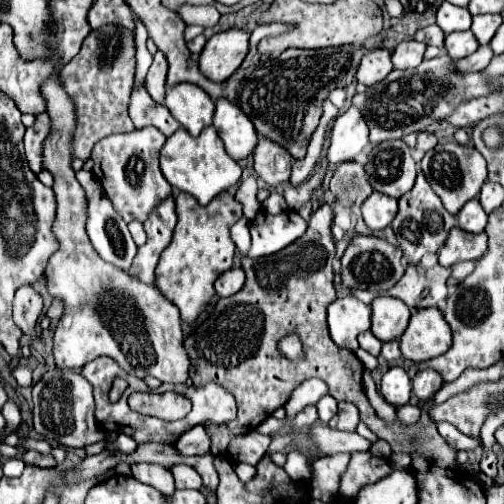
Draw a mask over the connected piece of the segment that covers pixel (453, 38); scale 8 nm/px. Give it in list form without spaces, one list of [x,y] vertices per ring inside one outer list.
[[[465,30],[465,32],[451,32],[451,34],[445,36],[447,54],[449,54],[453,60],[459,60],[459,58],[469,56],[471,52],[475,52],[477,46],[479,46],[479,42],[477,42],[477,38],[473,36],[471,30]]]

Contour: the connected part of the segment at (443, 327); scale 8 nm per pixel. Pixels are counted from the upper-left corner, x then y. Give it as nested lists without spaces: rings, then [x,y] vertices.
[[[423,308],[411,316],[401,340],[401,354],[411,362],[431,360],[451,346],[451,328],[439,308]]]

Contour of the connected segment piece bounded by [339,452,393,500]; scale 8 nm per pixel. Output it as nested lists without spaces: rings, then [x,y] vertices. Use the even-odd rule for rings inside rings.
[[[353,452],[347,472],[341,476],[339,496],[343,500],[351,500],[359,492],[361,486],[389,476],[391,470],[393,468],[389,460],[385,458],[377,458],[371,452]]]

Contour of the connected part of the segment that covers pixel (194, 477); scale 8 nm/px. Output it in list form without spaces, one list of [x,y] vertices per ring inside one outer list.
[[[187,464],[173,466],[171,472],[175,476],[175,486],[177,488],[193,488],[193,490],[199,490],[203,486],[203,478],[195,472],[195,468],[191,468]]]

